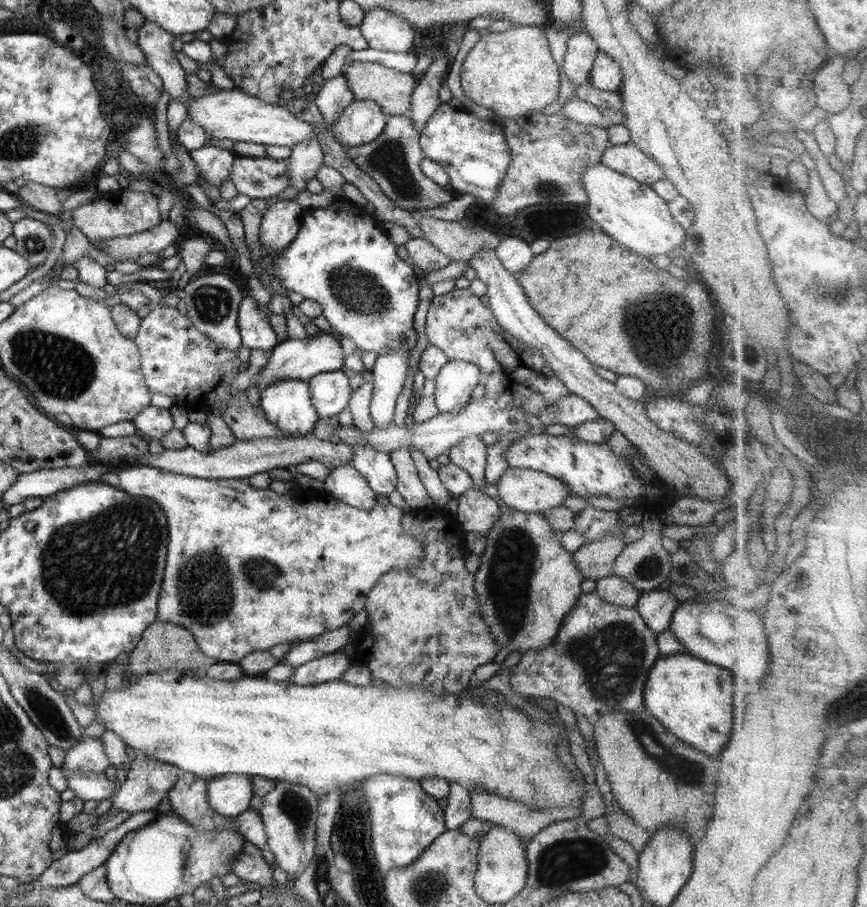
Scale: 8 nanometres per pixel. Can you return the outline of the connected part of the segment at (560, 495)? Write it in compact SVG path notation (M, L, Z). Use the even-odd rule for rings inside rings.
M509 468L497 480L498 489L494 495L499 501L503 501L513 509L529 512L543 513L547 510L563 506L563 502L569 497L570 492L560 479L554 478L545 472L528 470L527 468Z

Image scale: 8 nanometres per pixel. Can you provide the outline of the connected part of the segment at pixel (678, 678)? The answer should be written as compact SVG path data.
M688 652L660 655L659 659L653 664L651 672L648 672L643 690L644 706L654 718L658 719L673 735L676 735L678 739L692 745L697 751L705 755L711 757L717 756L719 752L722 752L728 740L730 740L730 728L732 728L732 706L734 706L734 704L732 704L732 686L738 686L738 684L732 684L732 676L730 676L730 674L728 670L710 664L697 656L692 656Z

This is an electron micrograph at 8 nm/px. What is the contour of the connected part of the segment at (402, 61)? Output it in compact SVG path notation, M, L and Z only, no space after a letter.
M367 48L359 51L352 51L346 59L345 66L352 62L376 62L395 69L402 73L410 73L417 65L417 55L414 52L382 52L373 48Z

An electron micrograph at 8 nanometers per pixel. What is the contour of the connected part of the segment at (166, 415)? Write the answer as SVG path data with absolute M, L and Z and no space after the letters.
M148 406L131 421L142 438L158 440L174 429L173 416L168 408Z

